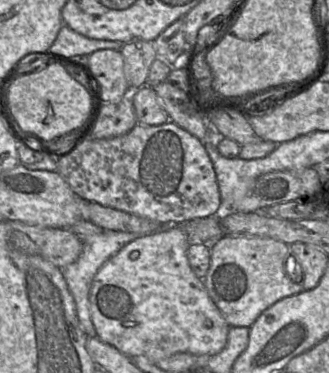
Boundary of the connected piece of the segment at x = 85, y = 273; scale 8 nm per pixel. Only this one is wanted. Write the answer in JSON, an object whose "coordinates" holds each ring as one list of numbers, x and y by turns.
{"coordinates":[[104,230,91,242,83,242,84,247,77,260,65,267,60,267,68,288,74,298,80,326,88,336,97,336,90,316,90,289,98,269,121,248,140,236,143,235,123,231]]}

